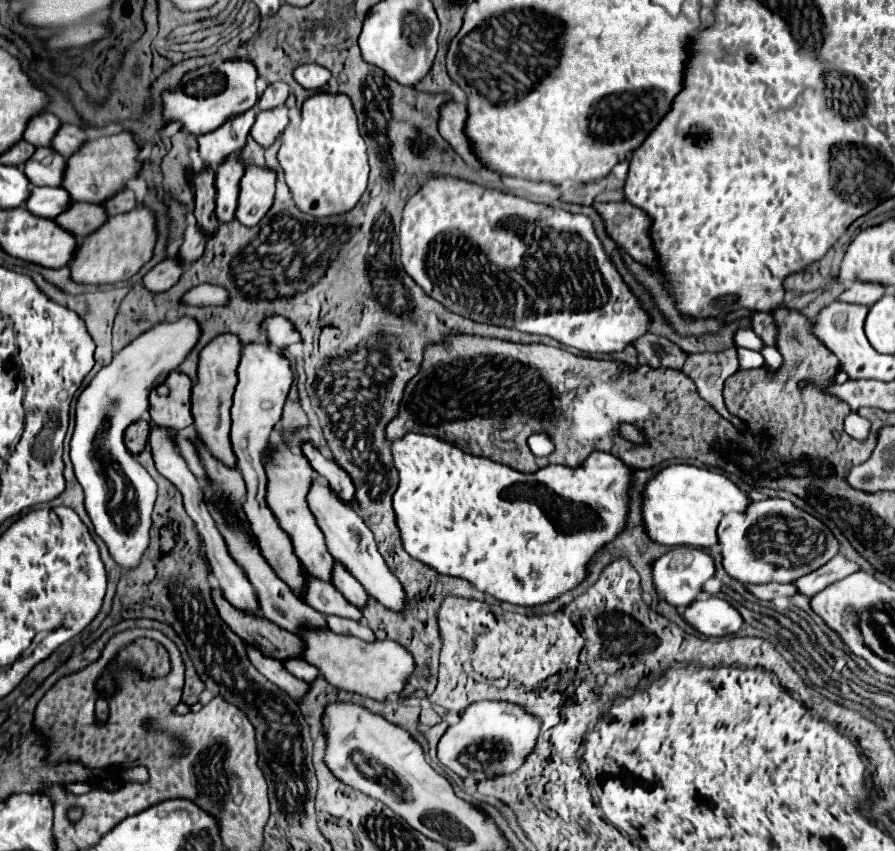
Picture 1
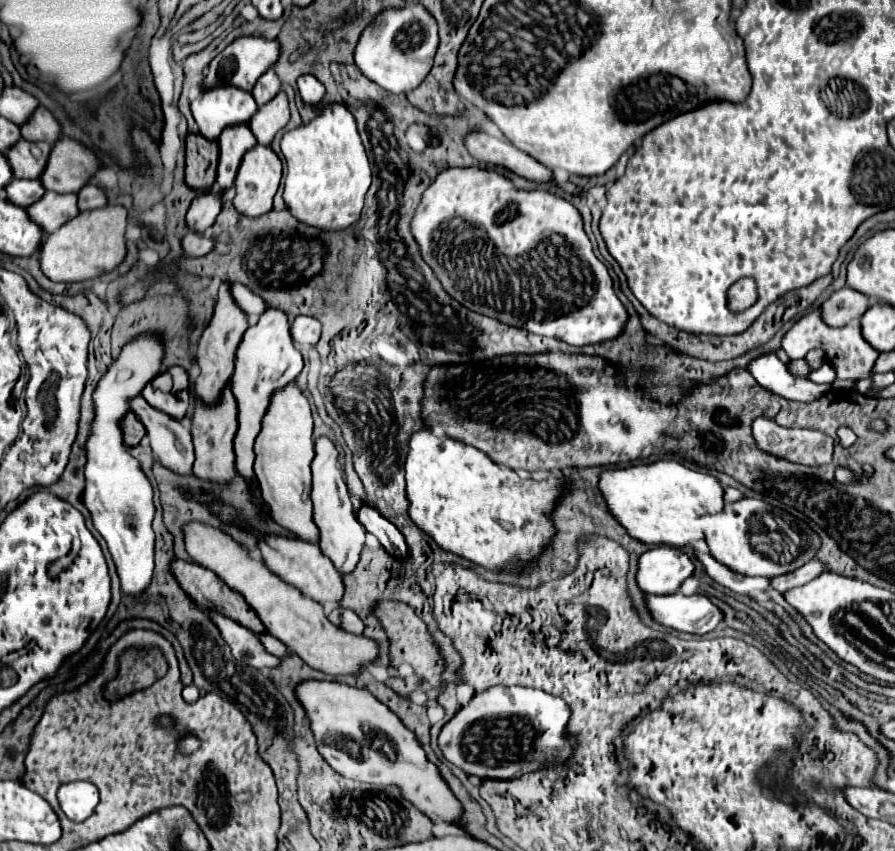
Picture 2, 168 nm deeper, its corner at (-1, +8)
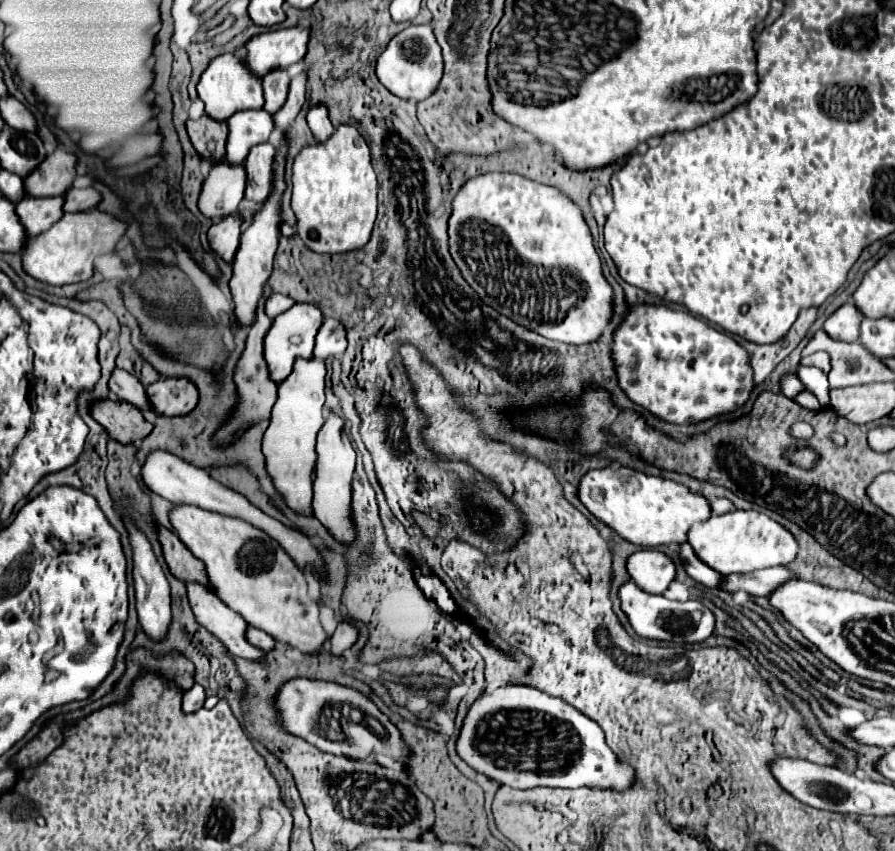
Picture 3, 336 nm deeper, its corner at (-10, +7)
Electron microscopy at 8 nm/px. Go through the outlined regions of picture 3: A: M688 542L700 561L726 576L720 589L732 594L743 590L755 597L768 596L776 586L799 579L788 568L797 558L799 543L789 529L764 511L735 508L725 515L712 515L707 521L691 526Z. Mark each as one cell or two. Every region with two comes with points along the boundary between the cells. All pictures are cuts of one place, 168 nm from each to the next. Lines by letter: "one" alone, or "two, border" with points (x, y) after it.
A: two, border (787, 567), (783, 565), (771, 566), (750, 572), (731, 573), (726, 576)

